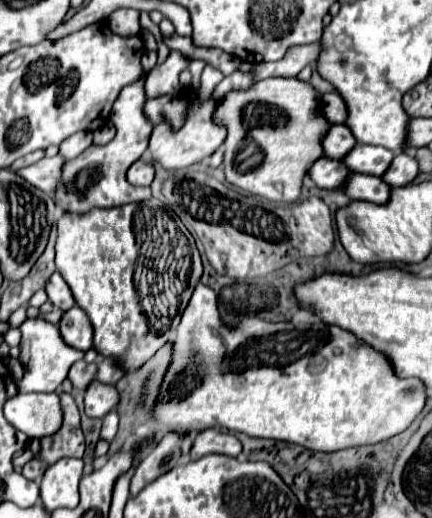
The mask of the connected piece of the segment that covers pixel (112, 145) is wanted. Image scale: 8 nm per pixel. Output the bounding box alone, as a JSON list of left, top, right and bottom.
[53,74,153,212]

